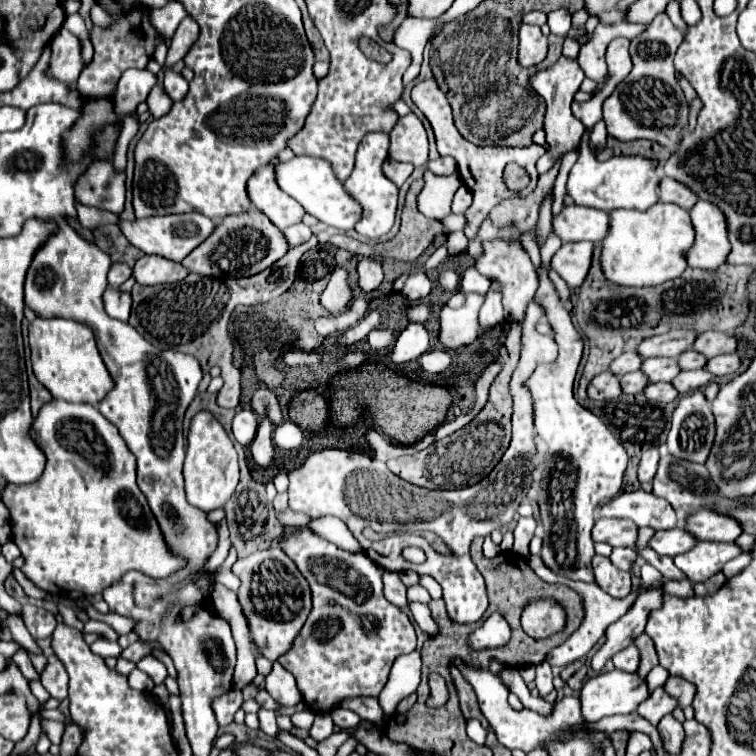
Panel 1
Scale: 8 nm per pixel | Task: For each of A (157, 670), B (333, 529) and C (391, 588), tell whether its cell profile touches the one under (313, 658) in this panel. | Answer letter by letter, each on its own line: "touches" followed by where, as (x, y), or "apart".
A: apart
B: touches (331, 541)
C: touches (384, 595)

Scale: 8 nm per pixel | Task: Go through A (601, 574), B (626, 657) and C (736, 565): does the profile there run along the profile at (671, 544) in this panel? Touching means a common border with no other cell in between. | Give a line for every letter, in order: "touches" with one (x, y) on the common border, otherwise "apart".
A: apart
B: apart
C: apart

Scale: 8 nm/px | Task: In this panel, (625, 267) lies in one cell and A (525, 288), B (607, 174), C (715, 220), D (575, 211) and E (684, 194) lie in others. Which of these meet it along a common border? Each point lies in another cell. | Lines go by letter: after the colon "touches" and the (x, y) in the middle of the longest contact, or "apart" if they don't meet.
A: apart
B: touches (633, 209)
C: touches (693, 239)
D: touches (606, 227)
E: touches (674, 203)

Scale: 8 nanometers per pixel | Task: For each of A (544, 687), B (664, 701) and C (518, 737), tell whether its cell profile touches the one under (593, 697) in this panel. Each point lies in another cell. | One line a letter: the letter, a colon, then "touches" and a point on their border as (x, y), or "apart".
A: apart
B: touches (641, 702)
C: touches (580, 710)

